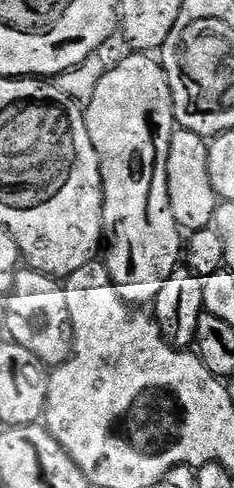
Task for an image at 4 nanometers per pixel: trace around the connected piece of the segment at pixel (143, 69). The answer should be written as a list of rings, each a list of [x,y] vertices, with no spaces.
[[[128,53],[121,63],[113,62],[94,97],[86,105],[84,120],[94,141],[98,161],[102,169],[104,186],[104,237],[108,259],[106,266],[112,284],[127,303],[151,304],[162,293],[162,285],[174,273],[182,259],[182,228],[174,221],[174,209],[170,209],[170,189],[166,181],[166,161],[170,157],[170,141],[178,129],[170,81],[159,58],[148,53]]]

